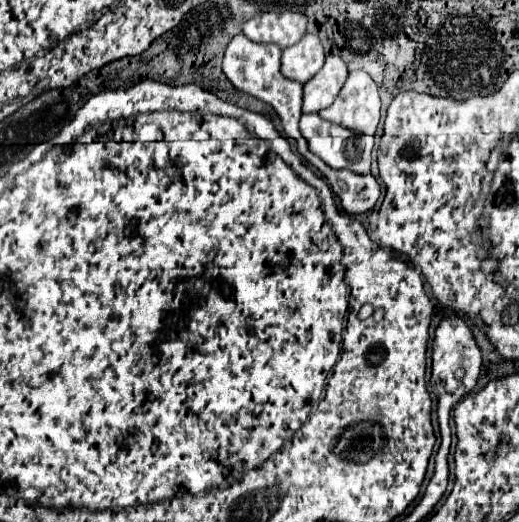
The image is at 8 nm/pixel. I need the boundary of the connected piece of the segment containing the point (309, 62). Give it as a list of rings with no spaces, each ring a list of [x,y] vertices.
[[[305,35],[299,43],[283,49],[281,53],[281,73],[287,79],[307,83],[325,61],[323,45],[315,35]]]

